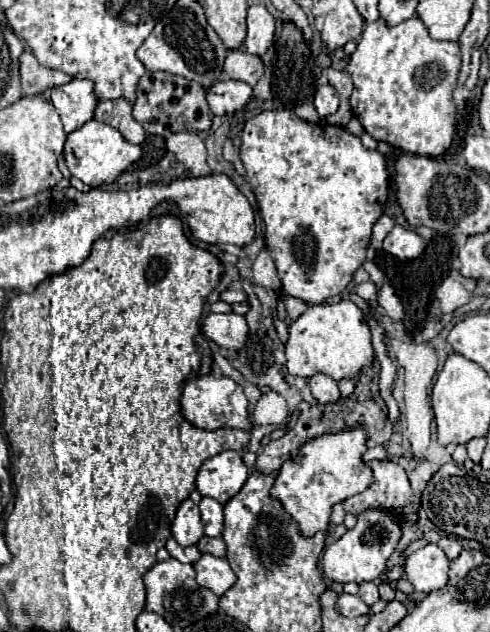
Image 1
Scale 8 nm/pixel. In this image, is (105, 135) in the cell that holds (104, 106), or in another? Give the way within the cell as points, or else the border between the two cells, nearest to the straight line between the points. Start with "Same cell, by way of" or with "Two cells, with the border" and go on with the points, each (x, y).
Two cells, with the border (94, 119), (117, 128), (123, 135), (123, 138), (131, 142), (131, 144), (142, 145)

